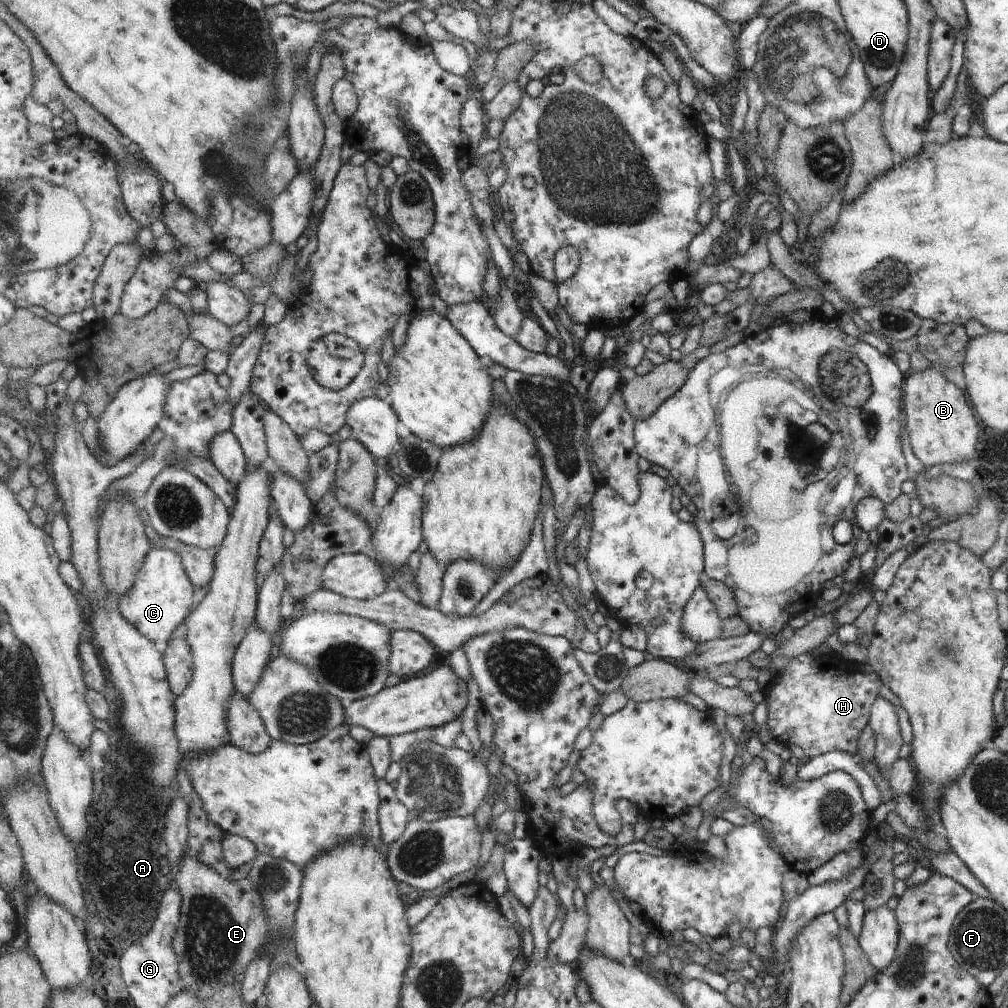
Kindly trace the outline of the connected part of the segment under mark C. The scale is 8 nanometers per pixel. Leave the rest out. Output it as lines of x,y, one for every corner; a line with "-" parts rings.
152,548
145,559
129,594
120,597
119,612
129,624
149,637
154,643
163,645
175,634
178,627
184,626
197,603
195,586
185,572
183,560
177,551
167,548

